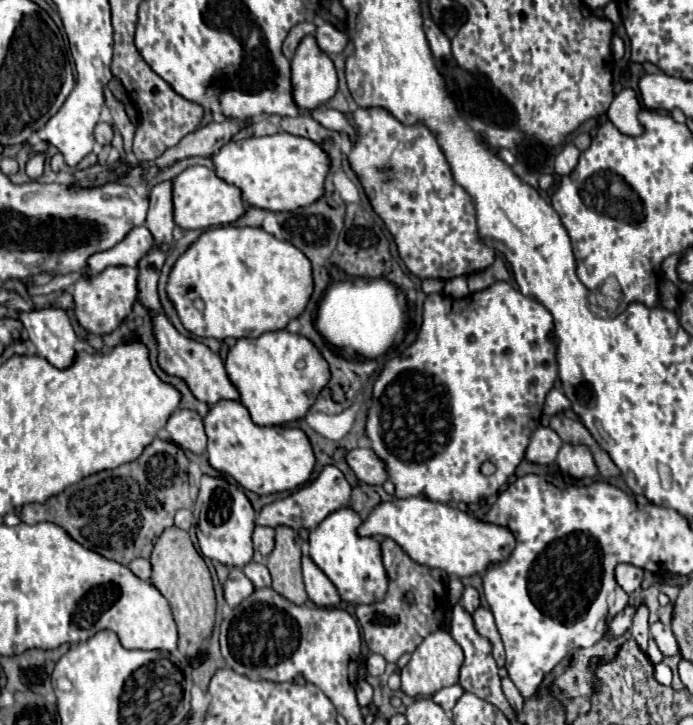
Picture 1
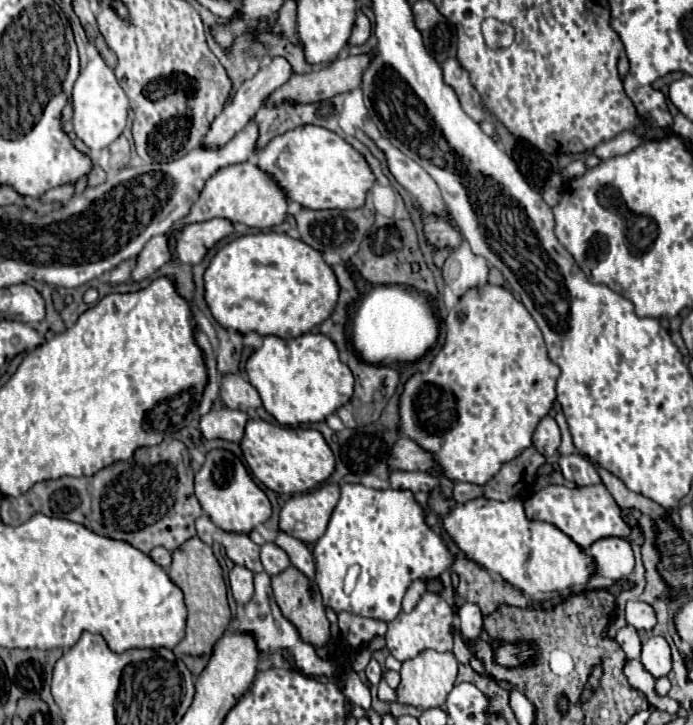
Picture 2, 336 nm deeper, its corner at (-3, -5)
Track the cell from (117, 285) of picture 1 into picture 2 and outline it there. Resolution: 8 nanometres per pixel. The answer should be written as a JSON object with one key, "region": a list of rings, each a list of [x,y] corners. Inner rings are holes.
{"region":[[[157,235],[143,247],[143,251],[137,257],[137,267],[133,269],[135,281],[141,281],[153,275],[161,265],[165,265],[171,259],[169,239],[171,239],[169,235]]]}

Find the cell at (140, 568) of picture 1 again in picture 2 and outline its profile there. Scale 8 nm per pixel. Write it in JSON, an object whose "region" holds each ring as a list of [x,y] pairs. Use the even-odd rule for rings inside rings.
{"region":[[[155,547],[149,555],[151,555],[153,561],[159,563],[163,569],[169,569],[169,565],[171,565],[171,551],[167,551],[165,547]]]}

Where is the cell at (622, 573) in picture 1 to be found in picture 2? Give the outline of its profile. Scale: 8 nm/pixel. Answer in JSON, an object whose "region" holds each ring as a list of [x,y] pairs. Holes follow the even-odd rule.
{"region":[[[603,537],[603,539],[597,539],[593,545],[591,545],[591,553],[595,555],[595,561],[597,561],[597,575],[619,579],[633,571],[635,559],[633,559],[633,549],[627,539]],[[593,545],[601,545],[601,547],[593,549]]]}

